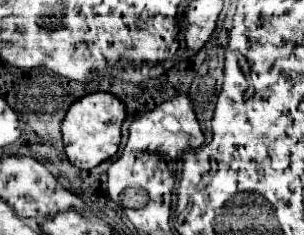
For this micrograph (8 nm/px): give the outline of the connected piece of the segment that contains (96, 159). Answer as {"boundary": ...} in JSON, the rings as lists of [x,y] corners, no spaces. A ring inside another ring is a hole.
{"boundary":[[[109,92],[87,94],[79,98],[77,102],[73,102],[61,126],[67,160],[81,170],[91,170],[97,164],[115,156],[115,152],[119,150],[119,142],[121,142],[123,120],[125,120],[125,104]]]}

